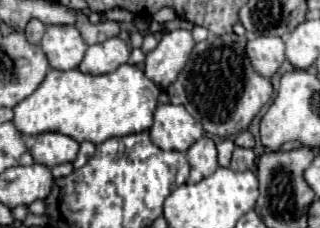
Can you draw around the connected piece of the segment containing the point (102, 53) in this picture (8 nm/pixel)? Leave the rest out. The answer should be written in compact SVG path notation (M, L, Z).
M112 37L104 43L90 45L78 69L82 73L90 73L90 75L104 75L104 73L118 69L128 59L130 59L130 53L128 53L126 43L118 37Z

